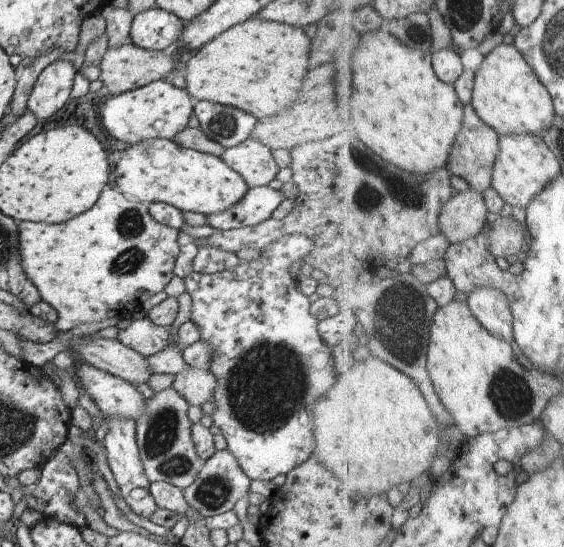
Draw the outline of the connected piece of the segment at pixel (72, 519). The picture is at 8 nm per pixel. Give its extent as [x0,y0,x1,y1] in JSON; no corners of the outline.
[31,454,86,530]

